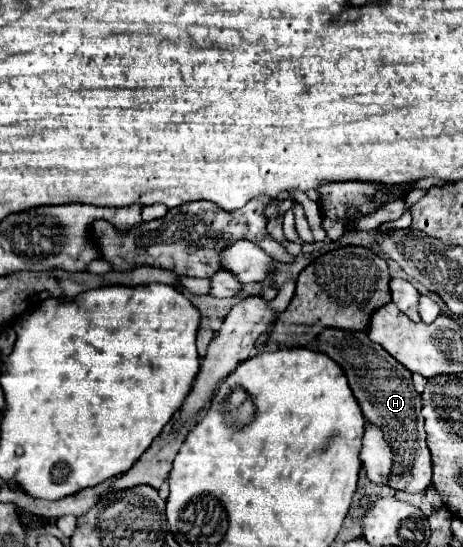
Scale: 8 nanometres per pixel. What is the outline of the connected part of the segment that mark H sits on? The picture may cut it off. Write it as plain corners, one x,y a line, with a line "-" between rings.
328,328
324,330
314,346
320,352
326,352
334,362
344,370
348,384
362,408
362,414
368,422
374,422
374,414
378,416
378,424
384,432
384,438
392,450
392,476
386,486
396,492
418,494
430,486
432,466
430,466
430,450
426,446
426,432
420,414
420,394
412,386
412,374
400,362
394,362
382,346
372,342
366,332
346,332

